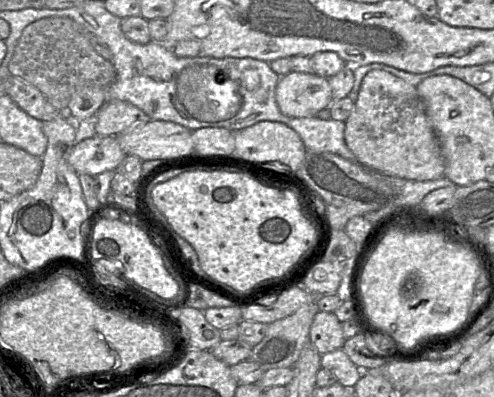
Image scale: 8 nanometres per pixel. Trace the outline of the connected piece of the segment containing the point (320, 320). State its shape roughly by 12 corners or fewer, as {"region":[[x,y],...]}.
{"region":[[318,311],[310,342],[324,355],[343,348],[342,323],[335,313]]}

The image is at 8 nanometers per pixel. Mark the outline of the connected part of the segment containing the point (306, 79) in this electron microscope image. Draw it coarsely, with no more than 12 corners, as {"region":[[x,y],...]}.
{"region":[[289,72],[276,102],[286,116],[315,117],[333,103],[329,80]]}

